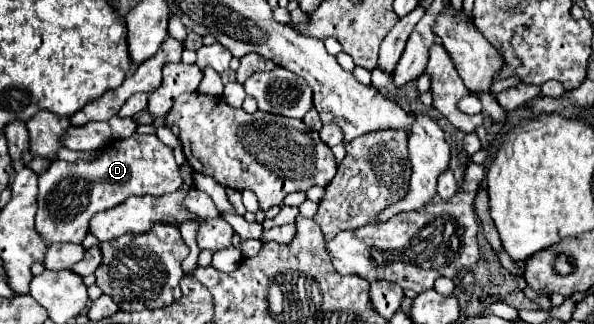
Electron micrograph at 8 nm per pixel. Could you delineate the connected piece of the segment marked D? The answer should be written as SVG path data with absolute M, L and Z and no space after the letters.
M134 133L128 139L108 143L92 161L52 161L50 167L38 175L38 211L34 225L46 245L80 243L88 233L88 221L94 213L116 207L130 195L162 197L180 187L180 167L174 161L172 149L156 135Z

